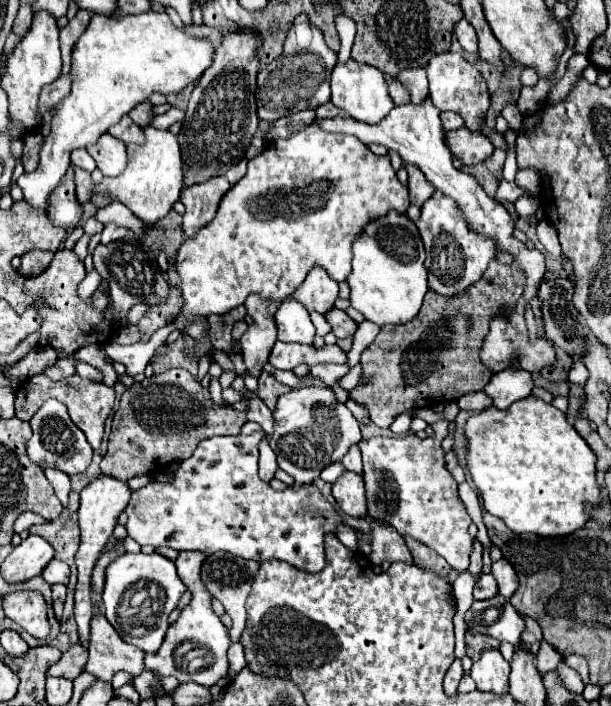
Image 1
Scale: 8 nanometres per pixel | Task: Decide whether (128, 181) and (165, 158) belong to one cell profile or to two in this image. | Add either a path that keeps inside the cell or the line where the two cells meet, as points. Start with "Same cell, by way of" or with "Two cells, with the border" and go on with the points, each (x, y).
Same cell, by way of (163, 165)

